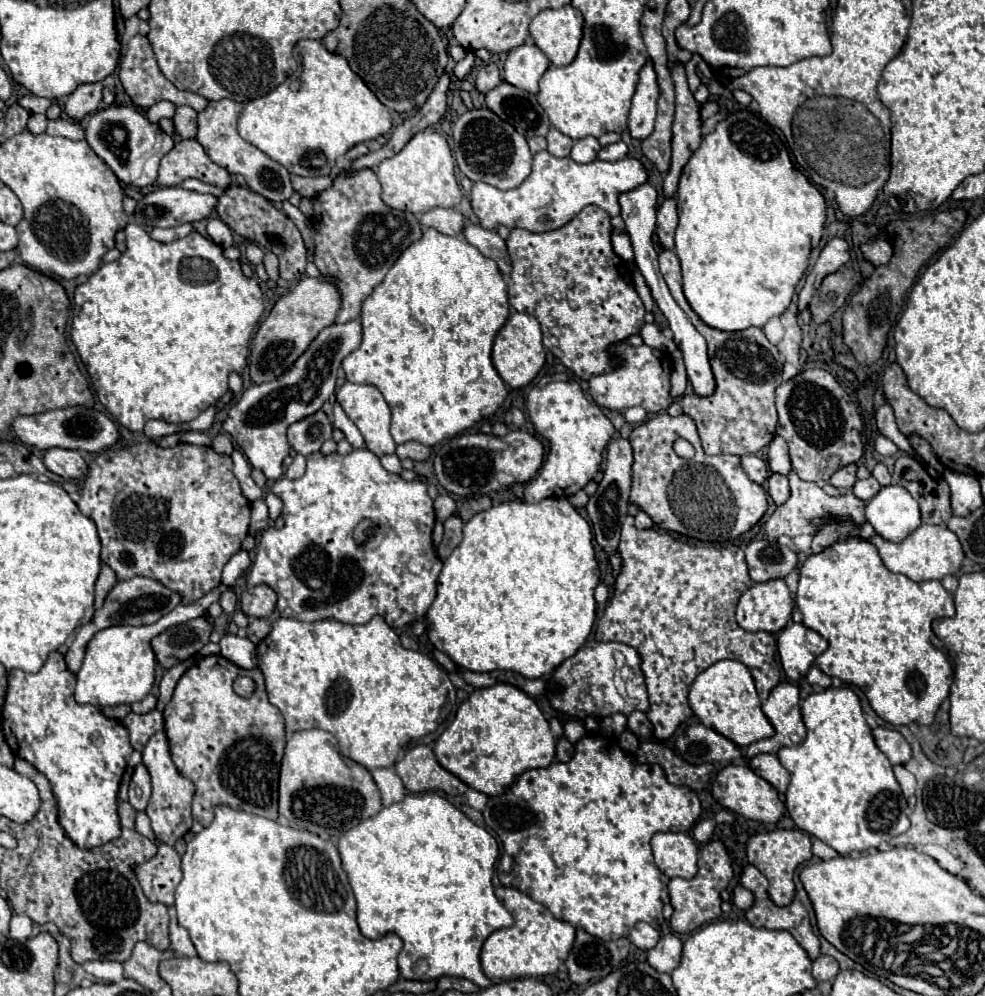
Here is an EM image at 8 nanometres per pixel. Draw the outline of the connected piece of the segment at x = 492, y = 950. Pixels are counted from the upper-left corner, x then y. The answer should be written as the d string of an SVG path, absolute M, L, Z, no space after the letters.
M498 887L496 897L502 899L502 905L512 913L514 925L494 931L484 941L480 953L484 975L490 979L524 979L556 973L574 945L576 929L566 921L554 919L552 913L544 909L544 905L534 903L526 893L520 893L518 889Z

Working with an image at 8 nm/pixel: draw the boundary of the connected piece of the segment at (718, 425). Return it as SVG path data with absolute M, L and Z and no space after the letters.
M664 249L658 255L658 261L660 261L660 273L666 279L674 301L682 307L682 311L688 315L688 319L694 323L694 327L708 341L710 365L712 365L714 379L716 379L714 395L700 397L694 393L686 393L682 397L684 413L694 419L702 445L704 445L704 451L708 455L758 453L776 435L778 415L776 415L776 407L774 407L774 391L776 391L776 385L782 383L782 365L784 365L782 355L766 339L764 331L758 327L724 333L724 331L704 325L700 321L700 317L692 311L692 307L688 305L688 301L682 293L682 273L680 273L680 261L678 261L676 253Z

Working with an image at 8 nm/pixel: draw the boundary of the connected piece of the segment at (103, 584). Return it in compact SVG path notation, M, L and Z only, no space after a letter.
M102 563L102 571L100 571L98 581L96 581L96 605L94 605L96 609L102 607L108 591L110 591L114 585L116 585L116 573L114 573L106 563Z

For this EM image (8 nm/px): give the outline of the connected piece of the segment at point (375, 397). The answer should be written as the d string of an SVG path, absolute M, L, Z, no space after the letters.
M344 383L336 393L336 401L360 429L372 453L382 457L396 451L396 443L390 435L390 407L374 385Z

